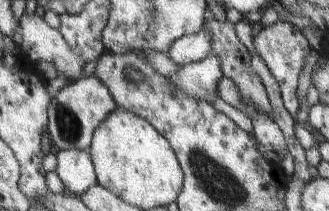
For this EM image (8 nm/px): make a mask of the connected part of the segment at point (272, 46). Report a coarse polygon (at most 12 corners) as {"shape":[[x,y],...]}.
{"shape":[[291,22],[263,26],[256,54],[277,80],[284,106],[299,114],[297,80],[311,46]]}

